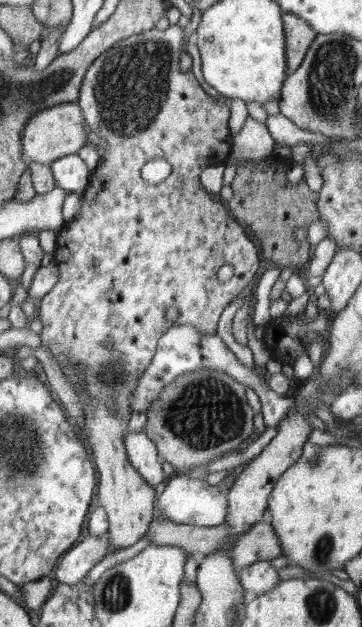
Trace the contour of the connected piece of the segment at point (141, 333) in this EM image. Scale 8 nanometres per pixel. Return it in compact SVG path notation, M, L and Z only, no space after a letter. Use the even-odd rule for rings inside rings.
M170 25L167 29L158 30L155 27L150 30L143 31L140 34L132 34L130 37L122 40L118 44L114 44L107 52L102 53L100 57L96 58L90 68L88 68L87 75L83 78L83 83L79 92L79 99L76 101L80 107L83 119L87 122L88 126L98 136L106 139L108 147L106 151L102 153L101 163L96 167L96 170L91 172L90 183L88 187L81 192L81 210L80 216L74 219L72 222L62 229L58 230L58 241L56 241L56 257L52 261L53 265L60 268L60 277L58 277L58 283L55 283L54 287L41 298L41 301L36 305L36 312L38 312L38 319L42 323L42 330L39 334L40 345L46 347L56 360L60 362L60 367L63 367L65 363L79 363L79 368L82 368L82 376L84 376L84 387L78 389L76 394L79 396L79 402L84 409L85 417L85 429L82 430L85 439L88 440L89 447L92 448L92 455L96 460L96 469L99 469L100 483L99 492L97 497L97 504L101 505L108 515L109 528L108 539L110 539L110 545L114 550L119 548L130 547L137 541L140 541L146 531L151 529L152 524L152 511L154 511L154 489L148 485L148 482L143 478L143 475L128 461L127 447L124 445L124 437L127 435L127 425L129 423L132 414L132 405L130 405L130 394L132 390L136 388L139 377L143 371L149 367L156 353L156 345L158 345L158 339L162 337L163 333L166 333L172 325L184 325L189 323L192 326L196 326L200 332L204 334L217 333L218 322L224 307L236 299L236 291L240 293L254 277L256 277L256 271L260 267L260 256L258 255L258 249L256 245L246 237L246 233L242 231L240 225L230 225L229 211L226 211L224 203L220 200L220 203L216 203L206 191L202 185L200 185L200 174L202 170L210 166L222 166L225 165L224 159L226 159L226 153L230 151L230 135L228 135L228 119L230 118L230 111L227 104L222 99L215 99L210 97L202 85L196 80L194 73L191 70L182 71L180 67L180 56L182 52L186 51L186 45L188 39L185 40L185 31L180 26ZM157 158L161 158L170 163L173 172L164 181L159 184L152 184L152 181L148 181L148 177L144 177L144 165L148 165L148 162ZM224 264L231 264L234 267L234 275L230 278L228 283L222 283L216 279L216 273L218 269ZM113 291L116 293L115 300L108 298L108 292ZM169 307L177 307L180 315L176 321L168 321L166 319L166 310Z

